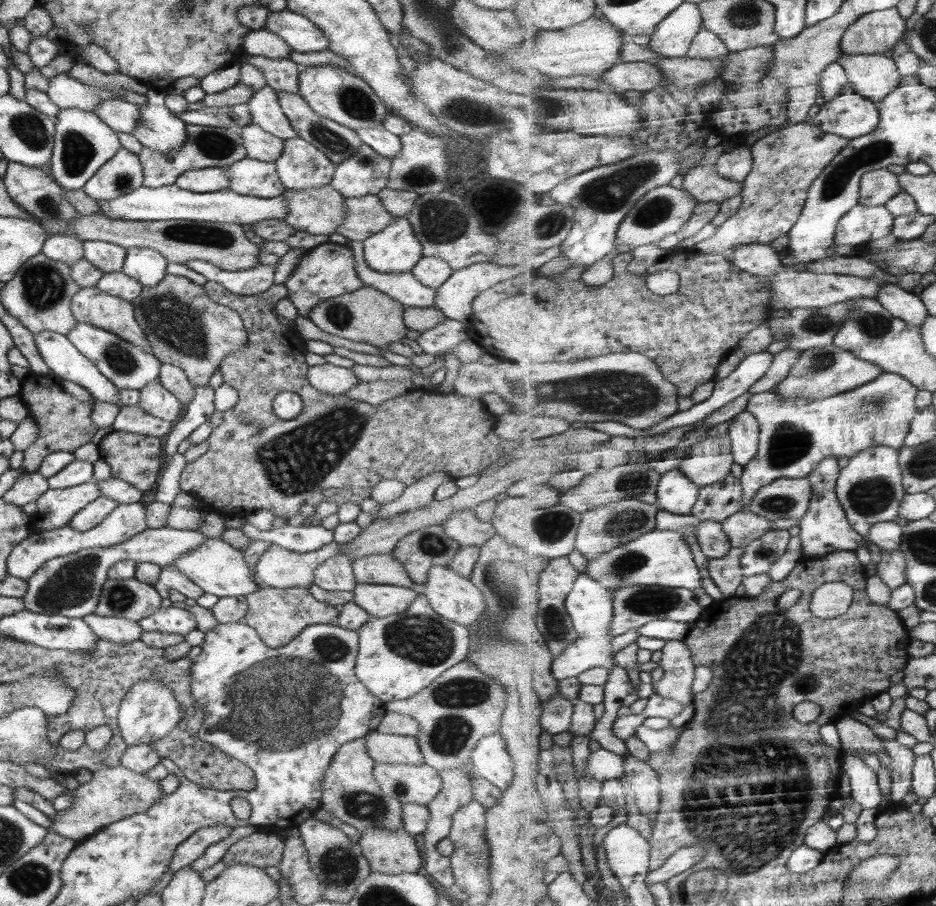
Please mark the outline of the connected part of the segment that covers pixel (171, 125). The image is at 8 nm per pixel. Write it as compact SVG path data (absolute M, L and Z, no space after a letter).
M148 87L146 104L140 104L139 120L132 136L158 152L178 149L186 141L186 125L164 103L167 92Z

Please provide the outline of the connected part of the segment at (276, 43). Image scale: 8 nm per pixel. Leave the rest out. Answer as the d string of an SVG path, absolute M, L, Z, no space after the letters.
M264 28L247 31L242 46L245 54L269 59L290 58L290 51L292 51L292 48L278 34L268 32Z

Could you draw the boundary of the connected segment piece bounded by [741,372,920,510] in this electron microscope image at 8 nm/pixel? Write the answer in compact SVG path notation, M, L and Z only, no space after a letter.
M886 372L869 384L858 386L830 398L822 398L814 402L803 398L781 400L776 390L755 394L749 401L748 412L751 412L761 425L761 442L759 454L744 469L742 482L744 488L744 510L750 507L758 492L776 481L785 478L804 478L812 475L818 466L828 458L849 457L850 459L866 449L886 445L902 449L912 430L914 419L918 416L917 395L919 389L910 378L900 374Z

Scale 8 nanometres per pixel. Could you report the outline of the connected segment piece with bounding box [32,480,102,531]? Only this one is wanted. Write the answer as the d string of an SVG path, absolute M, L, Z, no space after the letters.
M88 481L65 489L48 489L36 504L36 524L33 530L52 530L66 526L74 513L102 495L96 481Z

